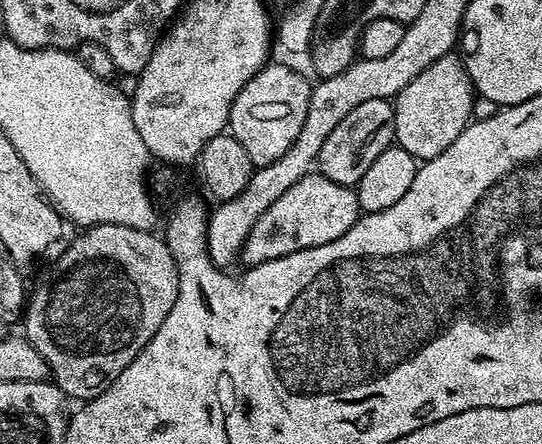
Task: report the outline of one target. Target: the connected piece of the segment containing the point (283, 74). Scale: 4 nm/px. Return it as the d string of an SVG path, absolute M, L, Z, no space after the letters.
M275 62L269 63L242 86L232 103L228 128L242 150L250 154L252 165L261 168L270 162L278 162L278 158L294 146L294 138L298 138L298 130L302 130L302 122L306 122L306 106L310 106L311 93L312 84L302 73Z

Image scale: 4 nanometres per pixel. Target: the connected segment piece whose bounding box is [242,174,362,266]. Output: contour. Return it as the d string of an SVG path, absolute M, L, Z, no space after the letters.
M323 174L304 176L286 194L281 194L254 222L254 230L246 238L242 249L242 260L245 265L270 262L298 250L314 246L326 246L334 238L342 238L350 226L354 226L362 213L355 191L349 185L339 184Z

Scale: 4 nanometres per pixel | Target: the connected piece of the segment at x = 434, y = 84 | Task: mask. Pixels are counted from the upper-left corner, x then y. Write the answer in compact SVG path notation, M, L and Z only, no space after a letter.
M455 51L447 52L434 62L434 66L426 66L426 70L406 86L406 90L394 97L396 108L393 107L391 113L395 143L417 161L433 160L472 123L473 99L472 79L464 68L463 59Z

